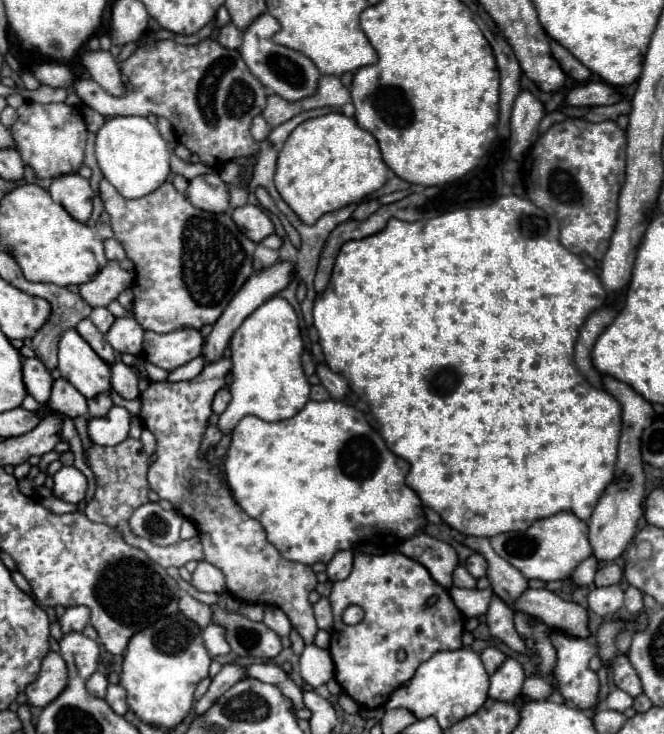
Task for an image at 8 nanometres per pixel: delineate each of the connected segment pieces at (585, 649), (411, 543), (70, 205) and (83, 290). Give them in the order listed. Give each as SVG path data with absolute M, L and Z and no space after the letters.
M552 632L550 638L552 638L552 644L556 646L556 652L558 652L554 678L556 678L556 686L558 686L560 694L564 696L564 700L572 702L580 710L596 708L598 706L598 694L600 694L600 682L598 682L596 672L592 672L588 668L588 660L596 654L596 646L592 646L592 642L584 640L584 638L562 636L562 632Z
M418 534L408 538L406 542L400 542L398 550L426 566L432 578L444 588L450 590L454 586L452 572L458 566L458 554L450 544L436 540L428 534Z
M66 174L52 180L48 188L54 202L62 204L64 210L78 222L86 222L92 216L92 188L80 174Z
M108 262L90 282L80 286L80 296L92 306L108 306L120 292L128 290L134 282L134 272L120 268L118 262Z

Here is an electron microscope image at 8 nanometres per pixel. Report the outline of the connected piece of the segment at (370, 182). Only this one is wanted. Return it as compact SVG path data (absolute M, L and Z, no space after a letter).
M330 112L302 122L288 136L278 154L274 184L298 218L304 224L314 224L322 214L364 200L374 190L382 188L386 178L388 166L382 160L374 136L360 128L354 118Z

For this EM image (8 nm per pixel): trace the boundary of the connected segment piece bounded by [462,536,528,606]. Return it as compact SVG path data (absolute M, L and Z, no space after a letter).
M464 536L462 542L470 548L474 548L476 552L480 552L488 560L488 574L486 576L492 582L492 590L508 606L514 606L514 600L518 600L518 596L522 596L522 592L526 592L526 588L528 588L526 576L522 576L522 572L518 572L518 568L514 568L512 564L506 564L506 560L502 560L494 552L488 538Z

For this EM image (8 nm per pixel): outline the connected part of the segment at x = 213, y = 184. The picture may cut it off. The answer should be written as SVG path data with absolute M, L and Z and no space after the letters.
M202 174L190 180L188 184L188 200L206 212L222 214L230 210L230 192L226 182L216 174Z

